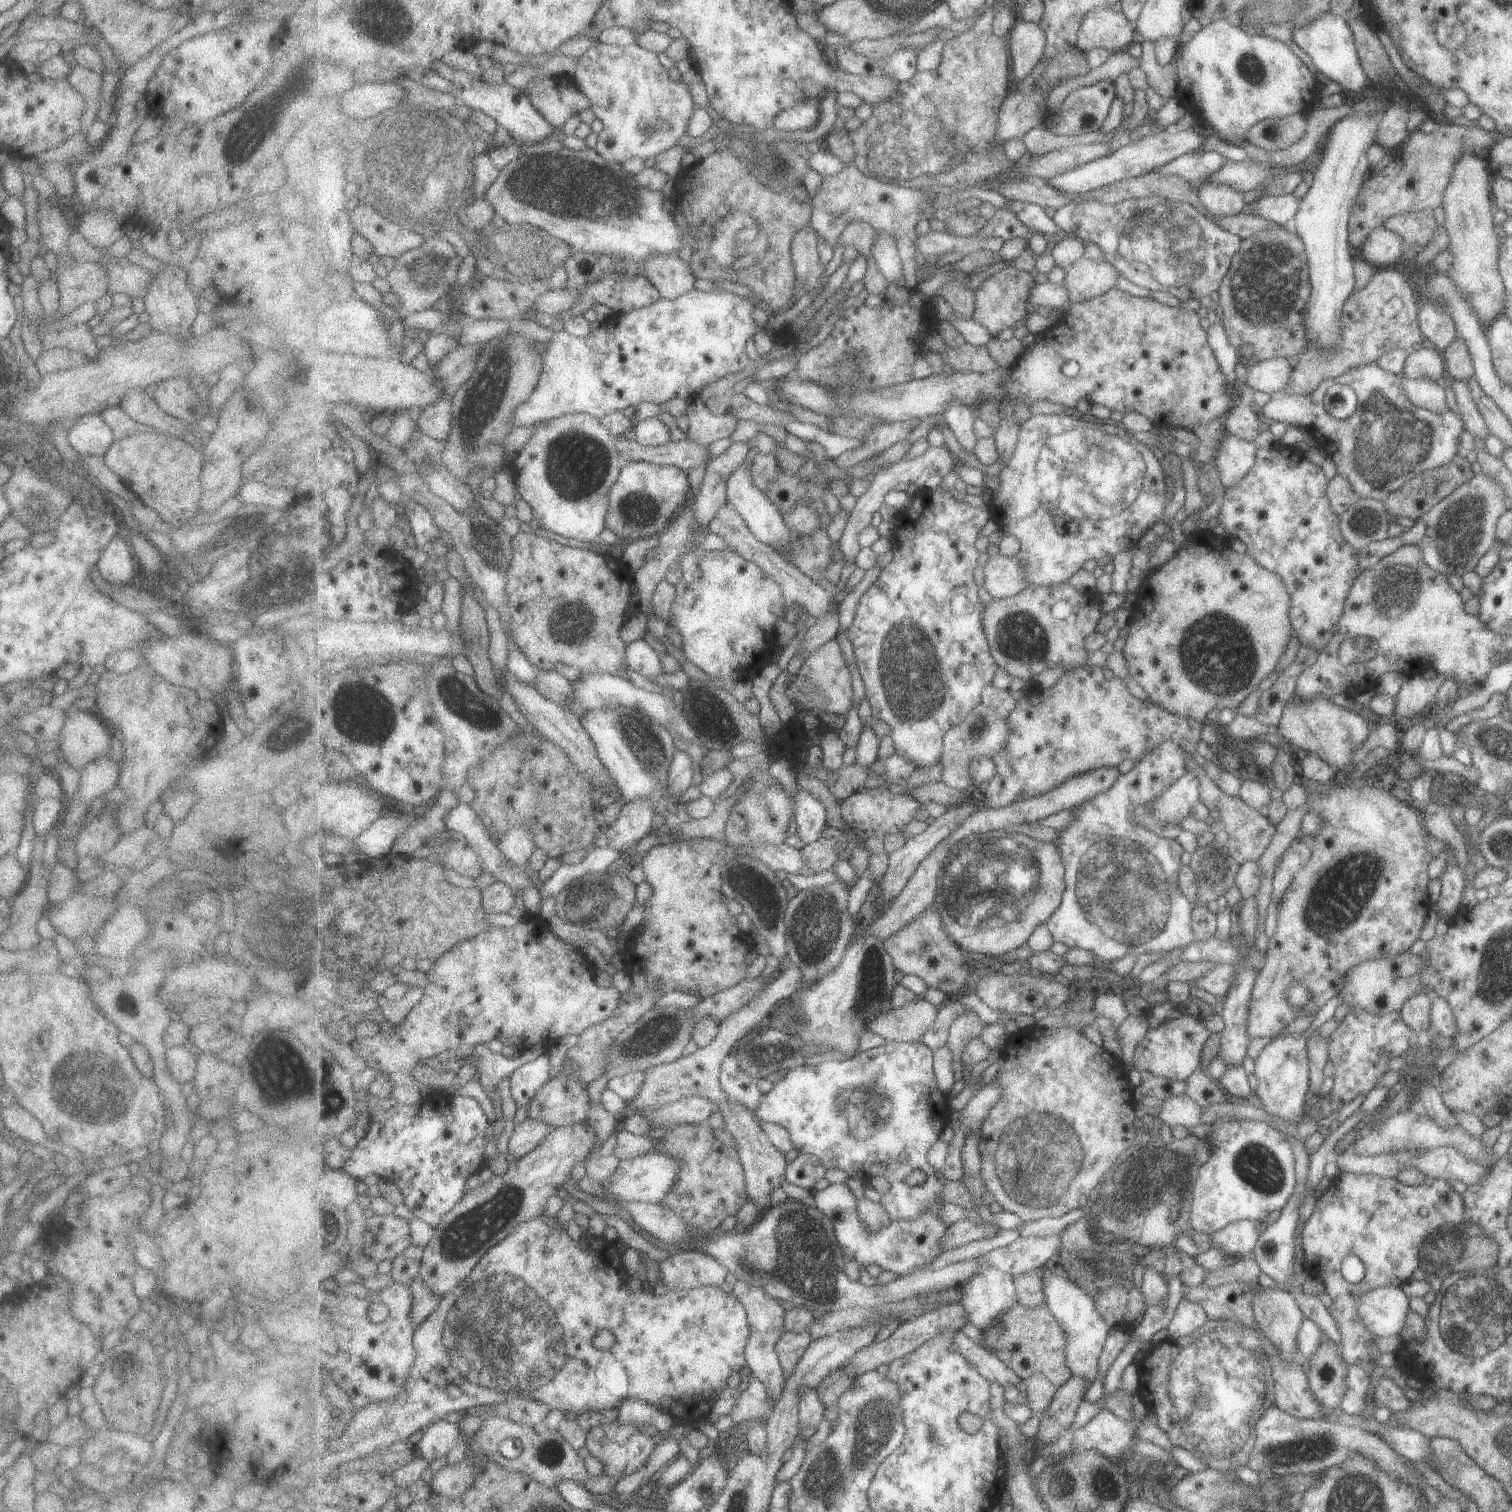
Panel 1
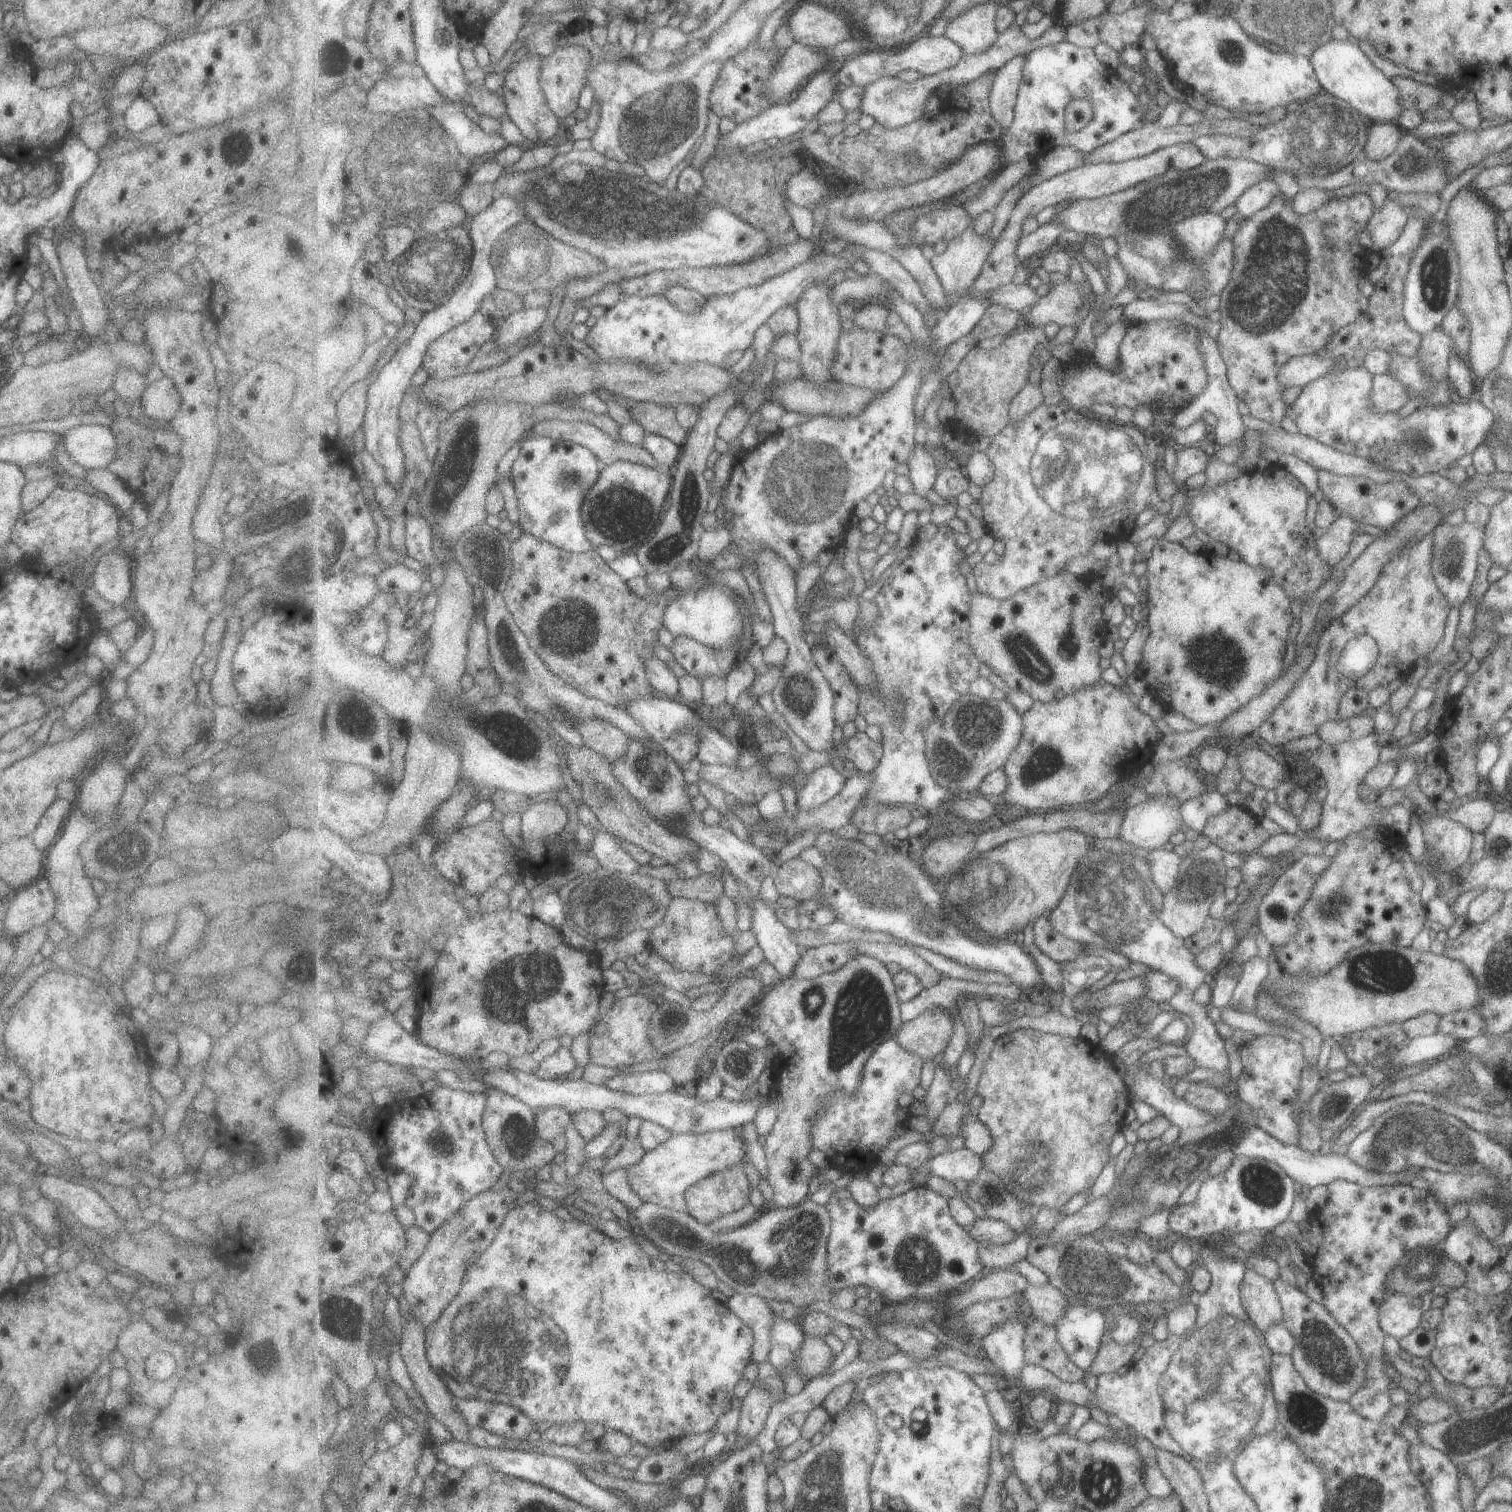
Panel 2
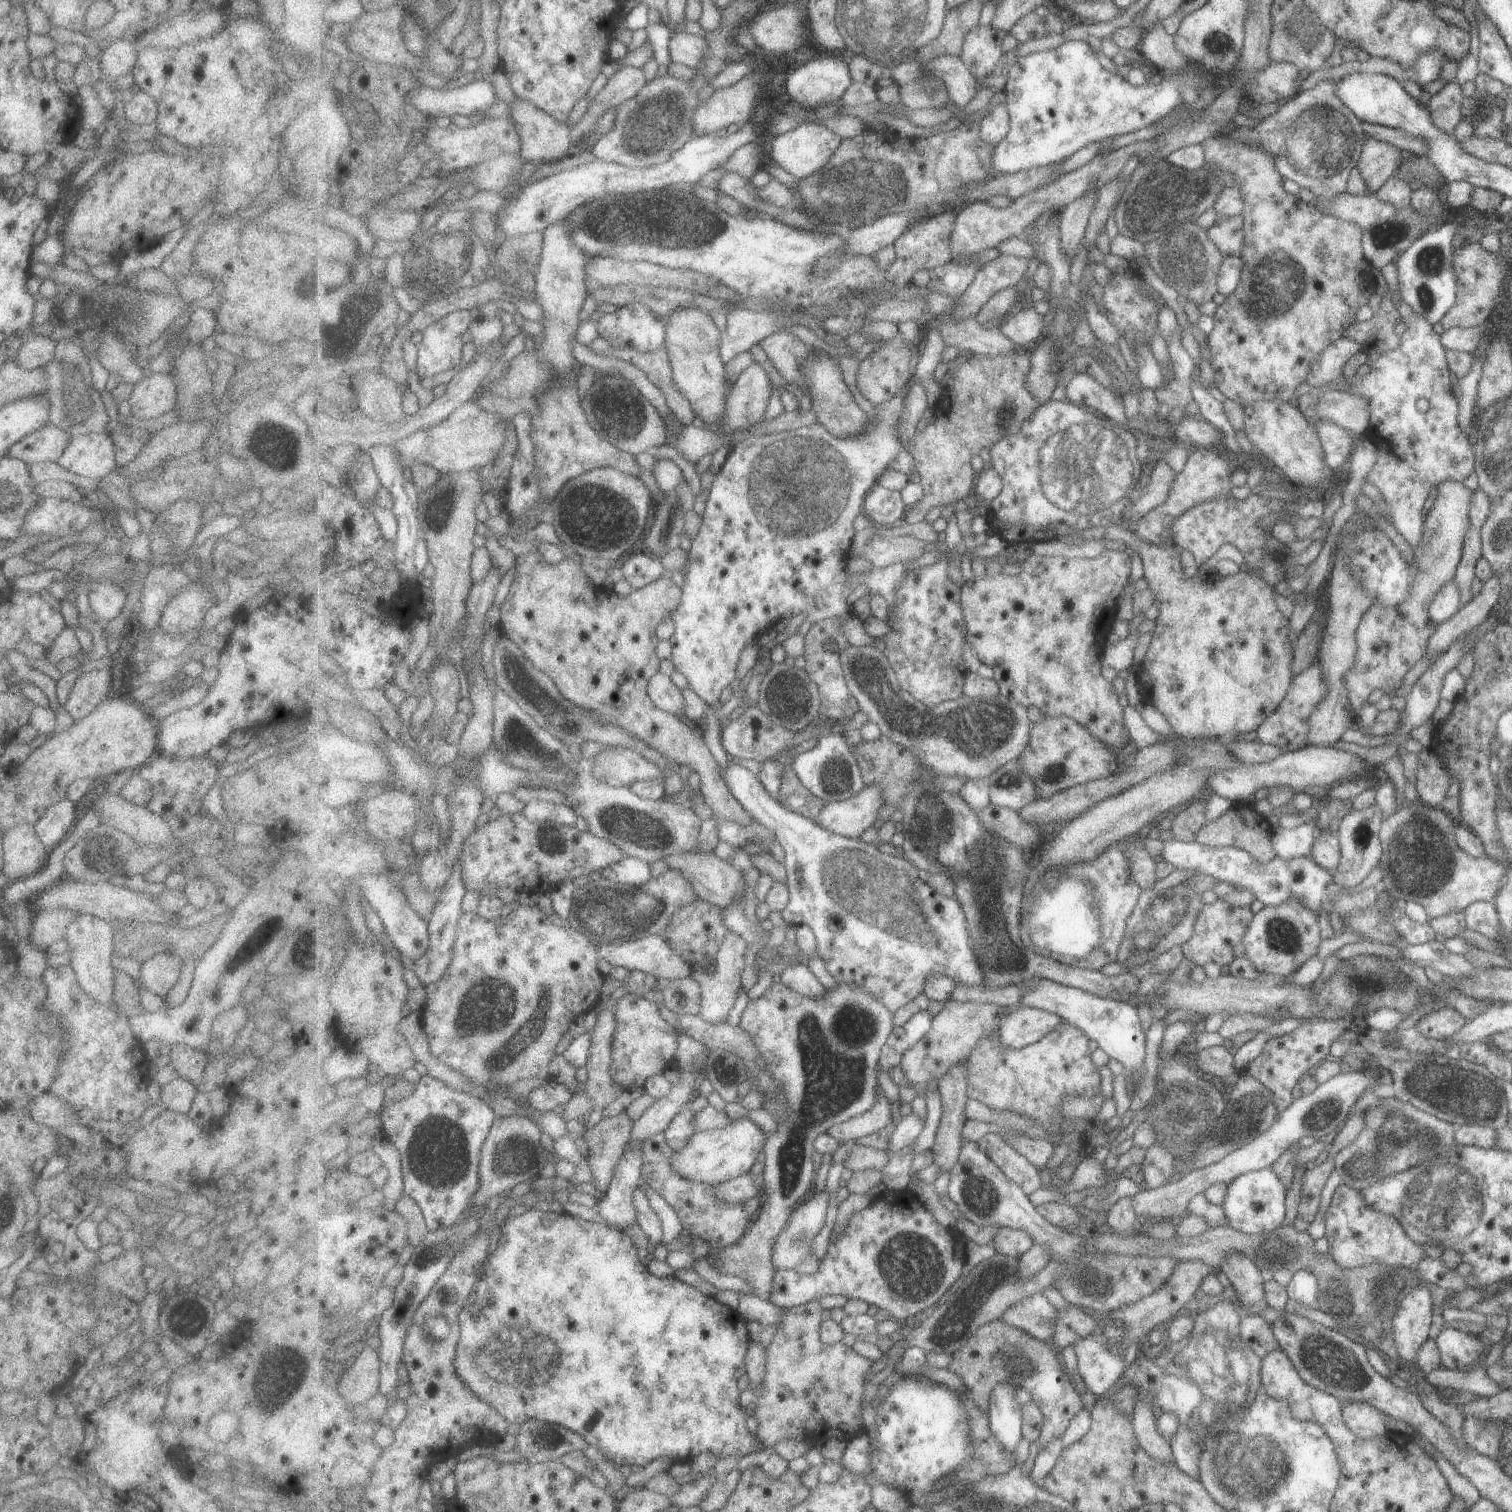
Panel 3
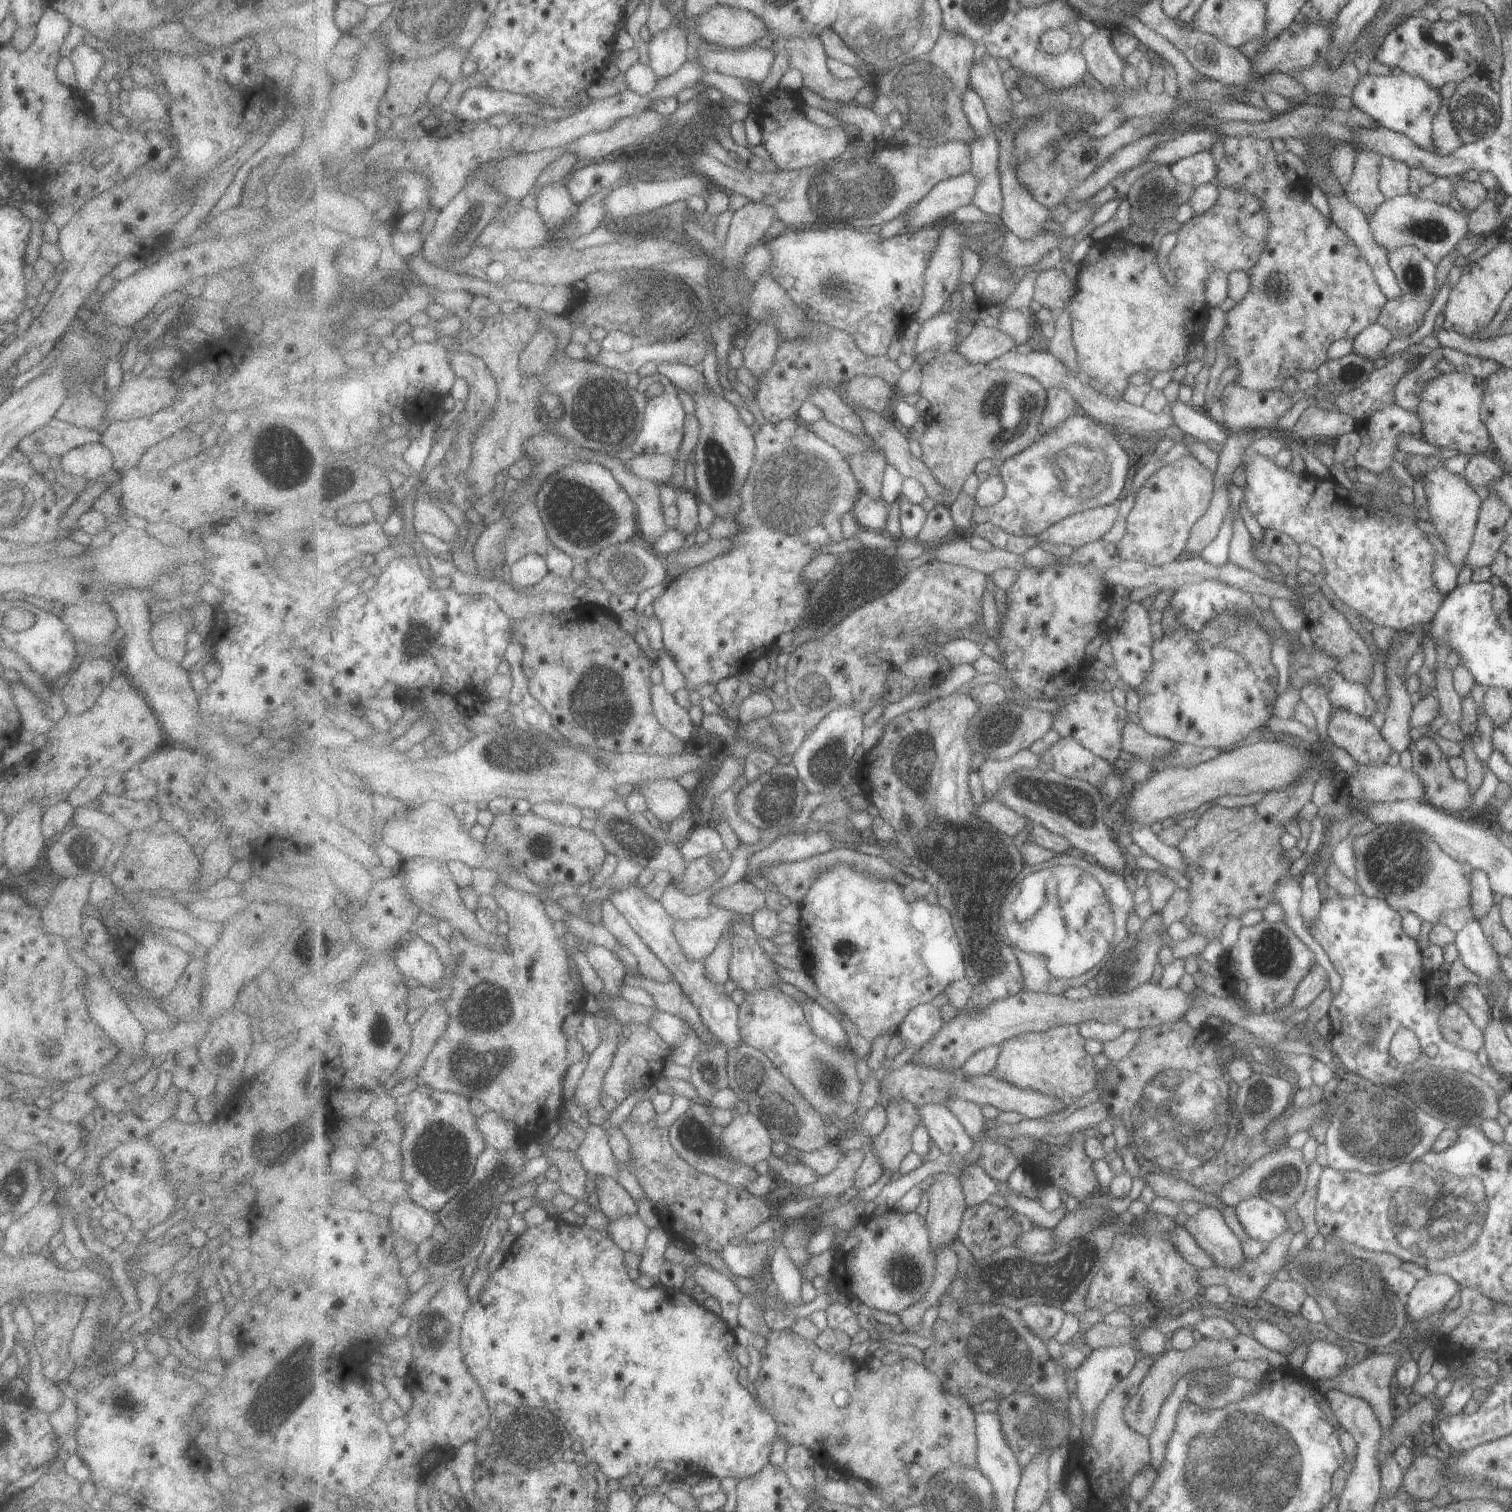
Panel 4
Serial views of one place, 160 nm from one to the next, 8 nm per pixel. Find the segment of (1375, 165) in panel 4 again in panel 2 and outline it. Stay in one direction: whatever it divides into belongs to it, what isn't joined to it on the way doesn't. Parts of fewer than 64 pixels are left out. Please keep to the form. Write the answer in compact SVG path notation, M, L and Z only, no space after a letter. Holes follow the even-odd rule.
M1397 122L1372 123L1364 148L1366 158L1373 161L1386 158L1391 152L1396 150L1404 135L1405 129Z

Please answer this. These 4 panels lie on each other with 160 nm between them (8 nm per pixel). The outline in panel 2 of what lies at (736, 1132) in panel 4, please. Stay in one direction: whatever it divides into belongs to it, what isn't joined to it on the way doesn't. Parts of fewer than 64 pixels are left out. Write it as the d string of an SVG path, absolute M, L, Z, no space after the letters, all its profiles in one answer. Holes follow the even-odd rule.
M742 1128L724 1129L721 1131L708 1131L707 1133L682 1133L674 1135L656 1149L647 1151L641 1161L628 1167L629 1179L634 1190L645 1203L656 1203L663 1207L670 1207L677 1211L689 1212L687 1192L690 1187L698 1184L704 1177L724 1169L733 1169L747 1161L748 1146L744 1140Z

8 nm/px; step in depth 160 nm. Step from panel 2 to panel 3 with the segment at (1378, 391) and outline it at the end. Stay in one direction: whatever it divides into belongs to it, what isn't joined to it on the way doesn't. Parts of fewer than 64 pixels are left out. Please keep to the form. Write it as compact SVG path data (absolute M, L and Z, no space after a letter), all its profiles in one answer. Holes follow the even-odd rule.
M1326 390L1320 396L1315 413L1321 419L1334 421L1359 436L1371 428L1369 402L1365 396L1342 390Z

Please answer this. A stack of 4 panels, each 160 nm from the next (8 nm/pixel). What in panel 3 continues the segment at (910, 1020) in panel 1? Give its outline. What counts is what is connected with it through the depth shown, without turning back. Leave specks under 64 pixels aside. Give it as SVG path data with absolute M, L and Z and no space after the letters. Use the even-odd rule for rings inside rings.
M948 1002L944 1010L935 1016L930 1032L927 1032L918 1044L910 1047L904 1055L901 1068L904 1071L905 1080L908 1083L915 1083L916 1086L915 1090L911 1091L908 1087L904 1090L905 1099L909 1099L912 1094L920 1091L928 1080L932 1078L939 1080L964 1058L972 1056L980 1041L1000 1034L1001 1022L1010 1013L1009 1007L1000 1007L992 1003Z

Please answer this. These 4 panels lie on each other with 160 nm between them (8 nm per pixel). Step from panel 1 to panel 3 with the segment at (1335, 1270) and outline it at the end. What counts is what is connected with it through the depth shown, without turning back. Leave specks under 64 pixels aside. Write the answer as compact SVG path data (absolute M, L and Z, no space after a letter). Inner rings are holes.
M1344 1182L1332 1194L1330 1206L1325 1212L1325 1229L1328 1253L1341 1267L1351 1268L1374 1263L1410 1267L1426 1258L1427 1248L1412 1239L1408 1240L1401 1222L1395 1216L1373 1209L1365 1203L1358 1188L1353 1189ZM1366 1401L1346 1402L1343 1406L1343 1418L1351 1431L1359 1437L1369 1439L1388 1432L1385 1412Z

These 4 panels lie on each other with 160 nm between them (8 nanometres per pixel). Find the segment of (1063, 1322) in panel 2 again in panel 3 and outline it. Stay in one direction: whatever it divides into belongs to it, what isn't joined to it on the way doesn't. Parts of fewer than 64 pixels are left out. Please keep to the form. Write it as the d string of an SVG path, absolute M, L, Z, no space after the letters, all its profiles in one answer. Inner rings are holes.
M1094 1335L1076 1344L1074 1350L1079 1362L1079 1372L1088 1389L1098 1399L1112 1392L1124 1369L1124 1356L1114 1354L1105 1340L1101 1341Z

